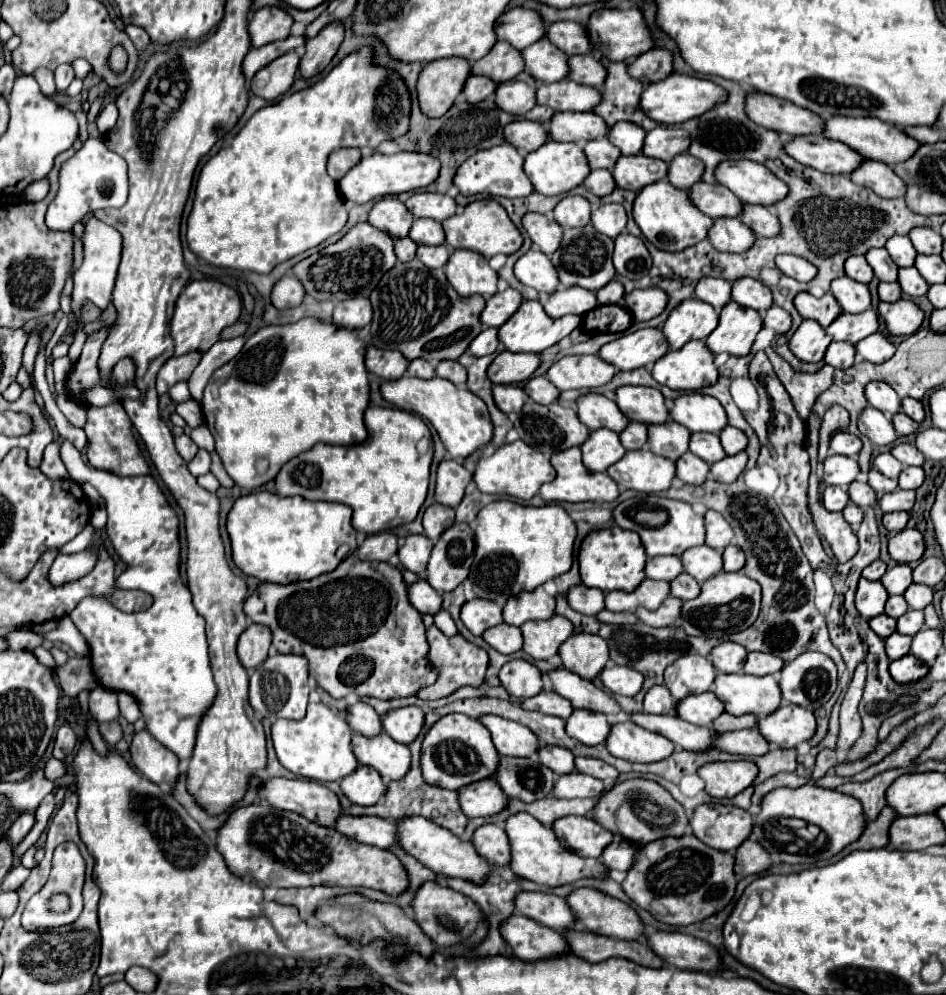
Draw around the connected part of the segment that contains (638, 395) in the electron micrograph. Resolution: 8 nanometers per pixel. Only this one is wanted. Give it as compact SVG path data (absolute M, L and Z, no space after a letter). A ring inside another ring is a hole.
M620 387L616 389L616 405L630 419L640 423L662 423L668 417L664 397L652 387Z

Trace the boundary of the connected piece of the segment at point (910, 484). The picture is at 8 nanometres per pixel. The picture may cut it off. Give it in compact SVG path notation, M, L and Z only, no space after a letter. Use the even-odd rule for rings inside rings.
M906 467L900 477L898 477L898 487L900 489L918 489L924 481L924 471L922 467Z

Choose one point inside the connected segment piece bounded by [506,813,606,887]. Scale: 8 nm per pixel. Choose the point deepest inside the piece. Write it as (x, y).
(535, 853)

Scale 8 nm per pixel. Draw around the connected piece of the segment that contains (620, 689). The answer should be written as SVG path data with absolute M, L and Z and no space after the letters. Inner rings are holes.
M612 663L602 669L600 679L604 687L610 689L612 693L628 695L628 697L634 697L640 691L642 681L644 681L644 677L632 667L622 667L622 665L612 665Z

